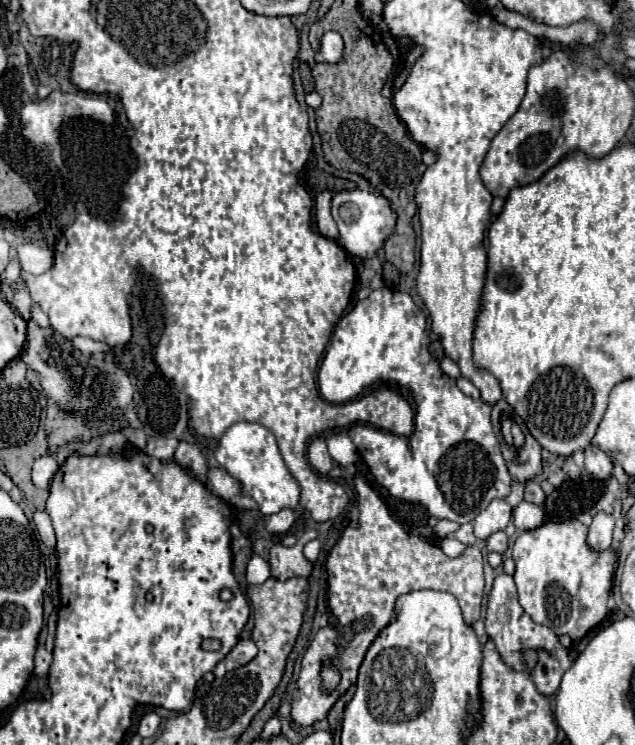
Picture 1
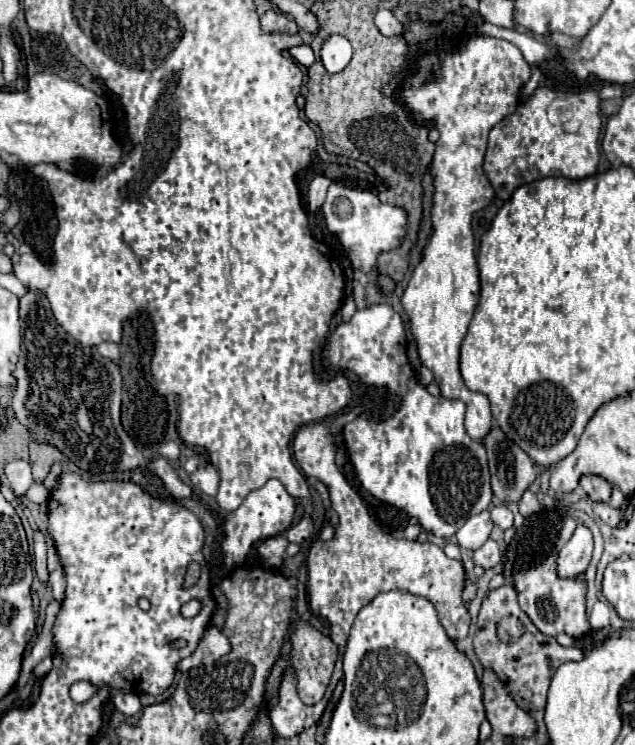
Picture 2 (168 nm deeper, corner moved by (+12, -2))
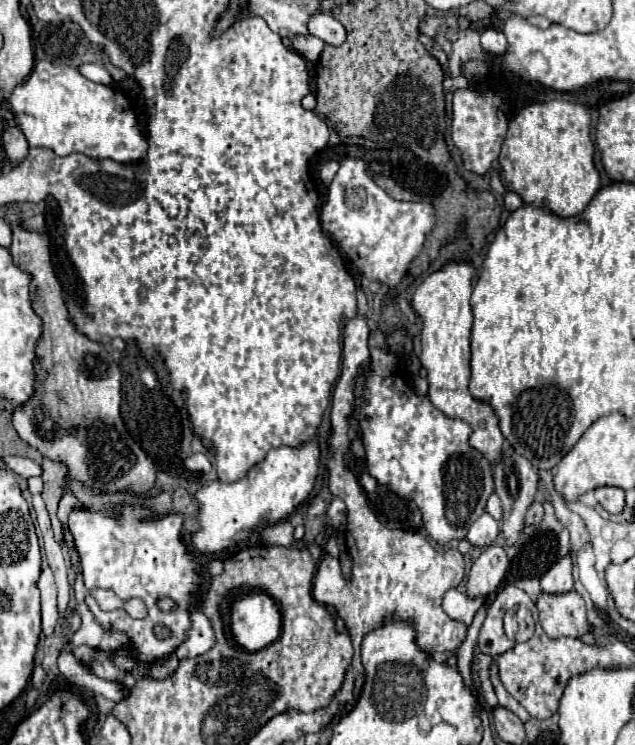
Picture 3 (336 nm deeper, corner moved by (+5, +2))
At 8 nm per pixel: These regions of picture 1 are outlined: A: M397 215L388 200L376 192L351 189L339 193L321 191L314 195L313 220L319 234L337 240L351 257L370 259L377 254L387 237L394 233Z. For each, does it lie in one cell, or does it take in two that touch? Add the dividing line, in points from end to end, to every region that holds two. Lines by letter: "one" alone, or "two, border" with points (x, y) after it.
A: two, border (334, 194), (330, 201), (330, 215), (337, 228), (337, 239)

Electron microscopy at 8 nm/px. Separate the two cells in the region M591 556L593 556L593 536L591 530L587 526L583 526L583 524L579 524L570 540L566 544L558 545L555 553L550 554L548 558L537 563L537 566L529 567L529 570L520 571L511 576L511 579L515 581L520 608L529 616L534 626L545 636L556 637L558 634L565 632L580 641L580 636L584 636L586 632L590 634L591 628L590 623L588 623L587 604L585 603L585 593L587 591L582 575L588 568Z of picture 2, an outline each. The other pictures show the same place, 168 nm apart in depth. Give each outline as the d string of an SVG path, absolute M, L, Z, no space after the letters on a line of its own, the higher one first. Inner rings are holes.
M579 524L570 540L566 544L556 547L556 553L556 573L559 574L560 578L571 579L581 577L586 568L588 568L591 556L593 556L593 536L591 530L587 526L583 526L583 524Z
M556 552L550 554L548 558L537 563L537 566L520 571L511 576L511 579L515 581L520 608L542 634L556 637L565 632L580 641L580 636L591 632L585 603L586 586L582 576L571 579L560 578L556 573L556 558Z

